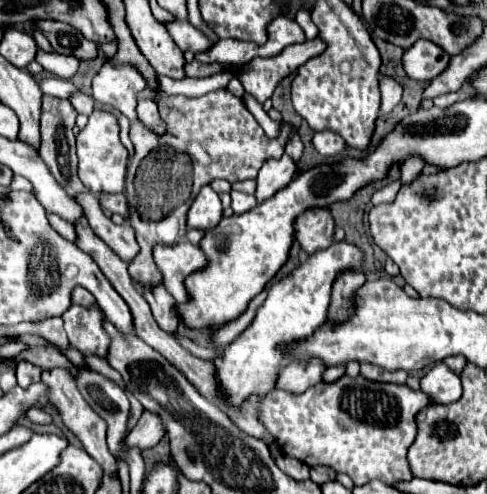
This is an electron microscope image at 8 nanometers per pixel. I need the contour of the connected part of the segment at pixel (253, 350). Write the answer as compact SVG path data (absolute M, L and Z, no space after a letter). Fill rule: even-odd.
M333 242L327 250L311 254L299 268L291 272L291 276L269 288L267 300L257 310L253 322L225 348L223 358L215 360L217 378L223 386L227 400L233 406L241 406L241 402L249 394L265 394L273 390L273 382L277 380L279 366L283 362L283 354L277 350L279 344L297 342L309 334L317 326L327 320L327 308L331 300L331 284L335 274L347 268L359 270L363 262L363 252L349 242Z

